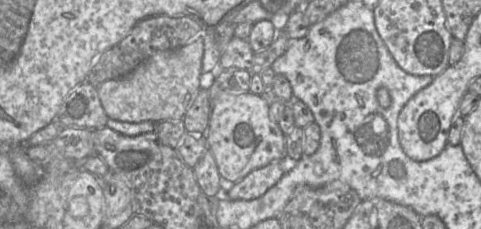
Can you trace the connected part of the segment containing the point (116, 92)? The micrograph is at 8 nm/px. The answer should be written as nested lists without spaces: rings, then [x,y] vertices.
[[[202,33],[182,47],[151,55],[123,77],[101,83],[97,89],[107,116],[122,122],[183,120],[193,99],[205,84],[202,73],[203,54]]]

